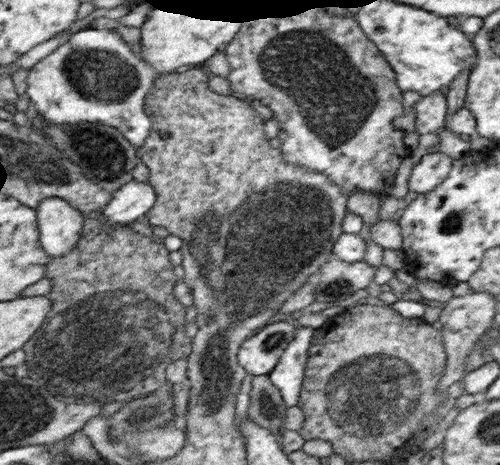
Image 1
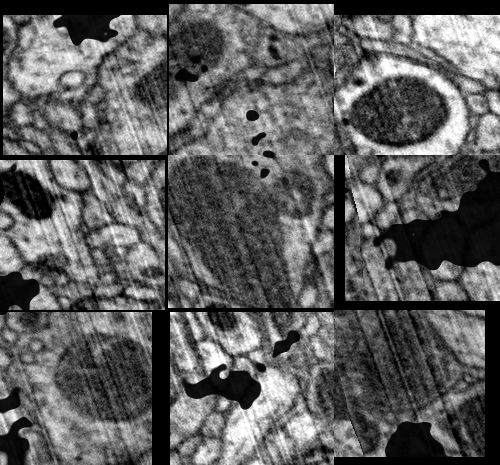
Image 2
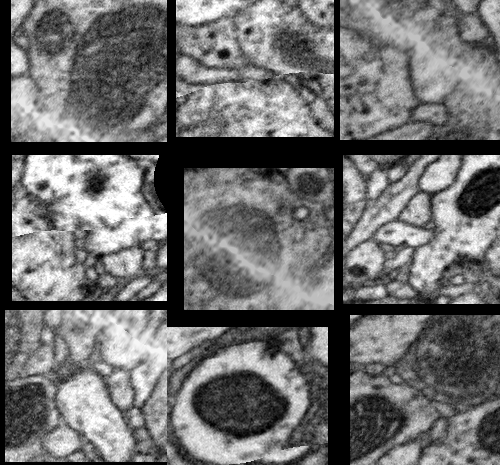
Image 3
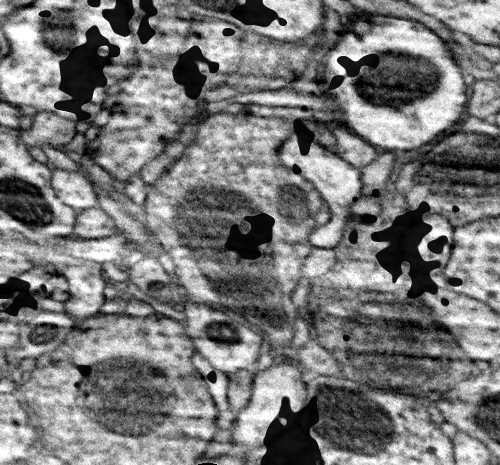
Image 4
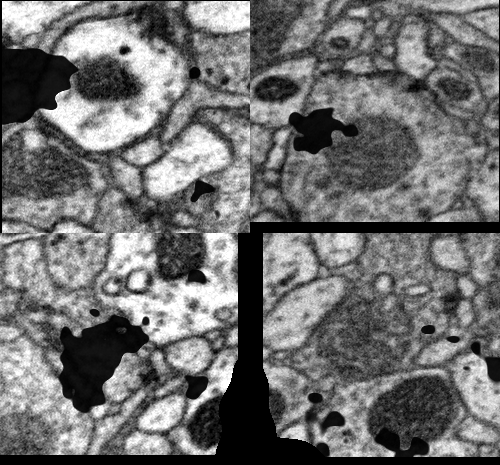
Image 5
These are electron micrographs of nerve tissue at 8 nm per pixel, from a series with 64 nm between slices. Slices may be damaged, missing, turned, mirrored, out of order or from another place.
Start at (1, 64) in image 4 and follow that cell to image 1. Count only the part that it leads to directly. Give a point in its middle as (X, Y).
(428, 55)

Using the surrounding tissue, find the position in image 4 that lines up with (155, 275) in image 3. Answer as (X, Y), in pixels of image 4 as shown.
(26, 138)

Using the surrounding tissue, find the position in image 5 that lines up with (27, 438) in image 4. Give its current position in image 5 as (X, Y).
(470, 194)

